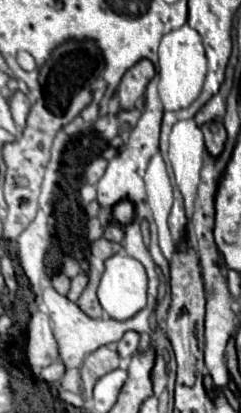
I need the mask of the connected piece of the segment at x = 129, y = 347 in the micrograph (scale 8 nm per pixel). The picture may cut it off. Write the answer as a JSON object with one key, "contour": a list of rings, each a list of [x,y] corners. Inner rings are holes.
{"contour":[[[127,331],[125,335],[123,335],[123,339],[117,343],[117,351],[119,351],[119,355],[123,357],[123,359],[129,359],[135,351],[137,351],[137,347],[139,347],[139,333],[137,331]]]}

